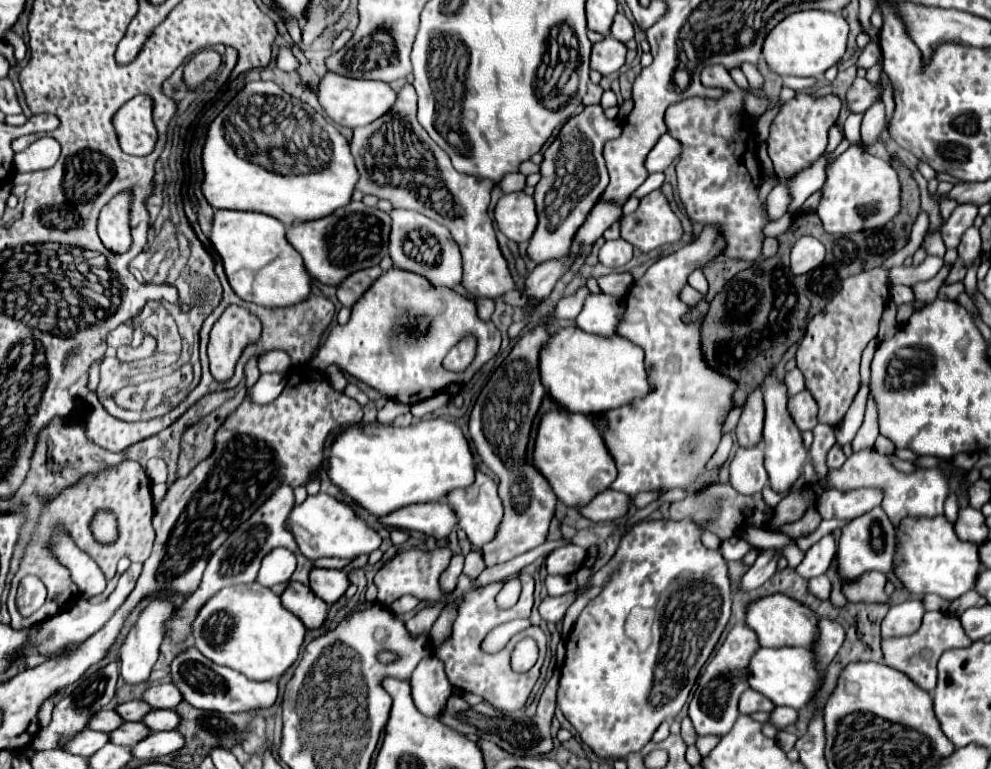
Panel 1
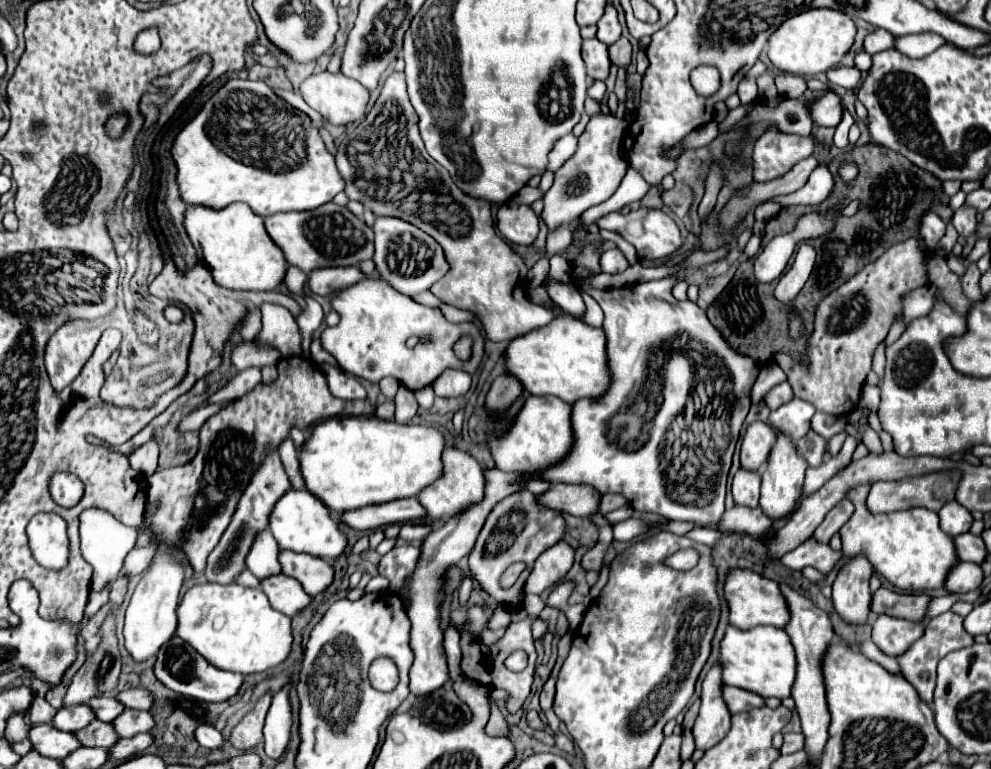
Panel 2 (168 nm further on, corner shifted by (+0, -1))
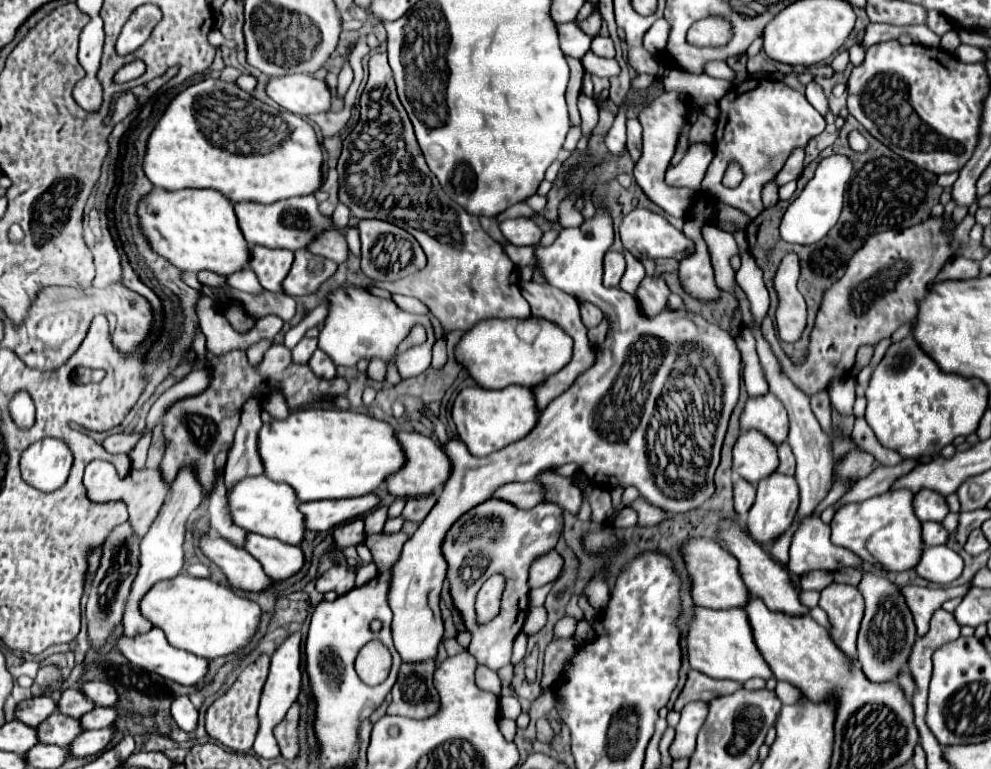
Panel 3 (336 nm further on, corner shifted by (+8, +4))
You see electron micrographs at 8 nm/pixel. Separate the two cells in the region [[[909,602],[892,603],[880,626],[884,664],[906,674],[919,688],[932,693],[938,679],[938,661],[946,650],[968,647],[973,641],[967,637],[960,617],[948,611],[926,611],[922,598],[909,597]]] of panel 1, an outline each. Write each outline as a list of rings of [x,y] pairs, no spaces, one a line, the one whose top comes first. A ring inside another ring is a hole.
[[[909,597],[909,602],[892,603],[880,626],[881,639],[910,636],[921,626],[926,608],[922,598]]]
[[[926,611],[920,628],[910,636],[882,639],[884,664],[906,674],[919,688],[932,693],[938,679],[938,661],[946,650],[968,647],[973,641],[967,637],[960,617],[948,611]]]

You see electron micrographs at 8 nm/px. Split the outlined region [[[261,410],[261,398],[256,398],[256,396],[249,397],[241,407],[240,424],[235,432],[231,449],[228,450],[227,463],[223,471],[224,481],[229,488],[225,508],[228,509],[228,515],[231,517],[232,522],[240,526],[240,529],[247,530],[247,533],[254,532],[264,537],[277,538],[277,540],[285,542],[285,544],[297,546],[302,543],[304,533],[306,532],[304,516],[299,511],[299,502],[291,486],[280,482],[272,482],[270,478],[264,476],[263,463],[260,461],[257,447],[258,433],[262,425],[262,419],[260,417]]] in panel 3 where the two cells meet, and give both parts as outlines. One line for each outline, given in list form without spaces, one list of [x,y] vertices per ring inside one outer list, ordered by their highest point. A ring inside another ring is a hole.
[[[249,397],[241,407],[240,424],[228,450],[224,481],[228,488],[248,475],[264,475],[263,463],[257,447],[258,433],[262,425],[261,398]]]
[[[248,475],[239,479],[227,491],[228,515],[240,529],[254,532],[264,537],[277,538],[285,544],[300,545],[306,532],[304,516],[299,511],[298,500],[291,486],[272,482],[264,475]]]

